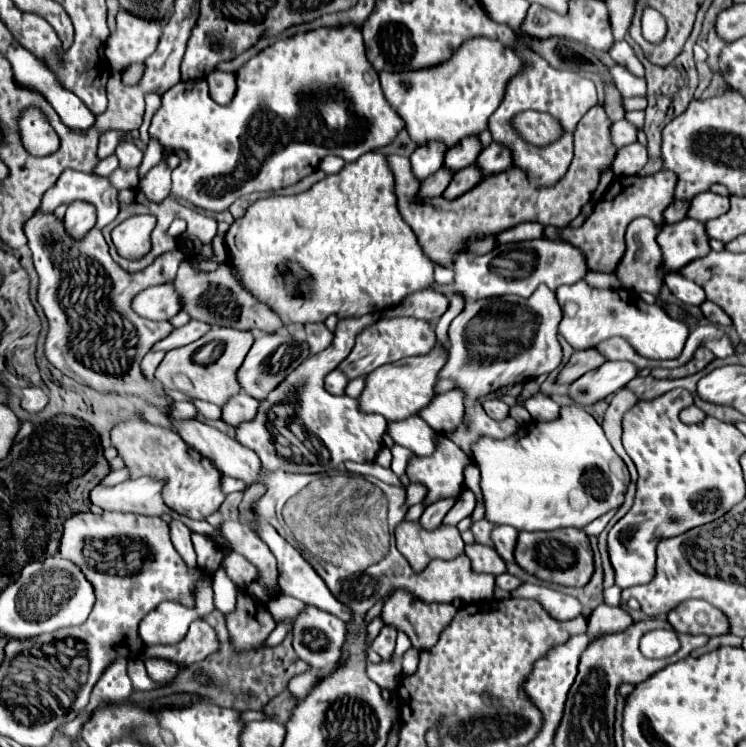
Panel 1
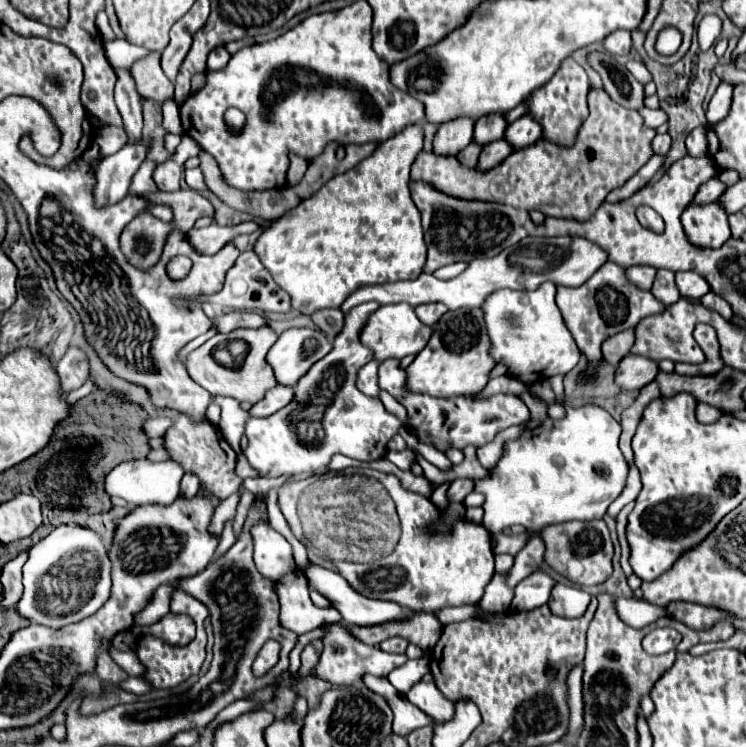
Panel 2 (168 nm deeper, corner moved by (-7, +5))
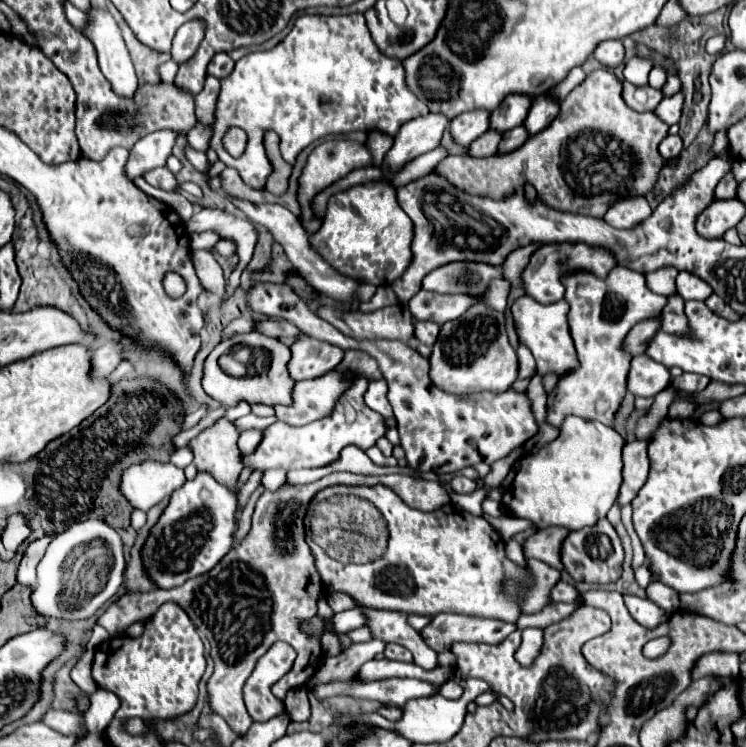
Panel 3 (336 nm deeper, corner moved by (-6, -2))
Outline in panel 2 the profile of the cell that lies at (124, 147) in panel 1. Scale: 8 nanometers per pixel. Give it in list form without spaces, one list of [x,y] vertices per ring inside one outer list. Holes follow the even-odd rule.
[[[117,71],[115,103],[123,117],[123,127],[125,127],[125,133],[129,135],[129,141],[141,141],[141,127],[143,127],[141,103],[129,71]]]

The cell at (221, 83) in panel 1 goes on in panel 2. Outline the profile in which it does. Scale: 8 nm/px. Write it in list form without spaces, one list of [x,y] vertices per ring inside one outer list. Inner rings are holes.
[[[217,47],[215,51],[211,51],[209,53],[209,59],[207,59],[207,69],[215,69],[215,71],[219,71],[219,69],[225,69],[227,67],[227,63],[229,63],[229,53],[227,53],[227,49],[225,47]]]

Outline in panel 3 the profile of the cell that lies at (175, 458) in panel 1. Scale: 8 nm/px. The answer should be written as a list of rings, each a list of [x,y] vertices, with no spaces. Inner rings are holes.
[[[220,420],[190,442],[198,470],[210,472],[216,480],[230,488],[236,486],[236,478],[244,468],[242,452],[238,448],[238,436],[240,432],[232,422]]]

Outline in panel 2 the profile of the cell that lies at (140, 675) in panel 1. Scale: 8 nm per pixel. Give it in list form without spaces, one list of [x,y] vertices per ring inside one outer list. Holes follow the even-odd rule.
[[[111,649],[111,655],[113,655],[115,663],[117,663],[123,671],[127,671],[127,675],[143,675],[143,673],[145,673],[145,665],[139,661],[139,657],[137,657],[135,653],[131,653],[131,651],[121,653],[121,651]]]

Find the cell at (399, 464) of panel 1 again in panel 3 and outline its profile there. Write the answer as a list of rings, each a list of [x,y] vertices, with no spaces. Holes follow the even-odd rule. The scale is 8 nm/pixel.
[[[568,416],[562,424],[558,438],[546,444],[536,454],[526,454],[520,458],[506,480],[500,486],[504,508],[518,518],[532,520],[538,528],[548,526],[566,526],[572,530],[580,530],[584,526],[594,526],[600,518],[606,518],[608,510],[616,502],[618,488],[622,484],[622,436],[600,422],[586,422],[576,416]]]

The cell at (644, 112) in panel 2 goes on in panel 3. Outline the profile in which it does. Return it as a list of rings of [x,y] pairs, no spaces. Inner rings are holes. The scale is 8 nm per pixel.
[[[676,92],[674,96],[664,98],[658,108],[654,110],[666,124],[678,124],[680,116],[682,116],[682,92]]]

